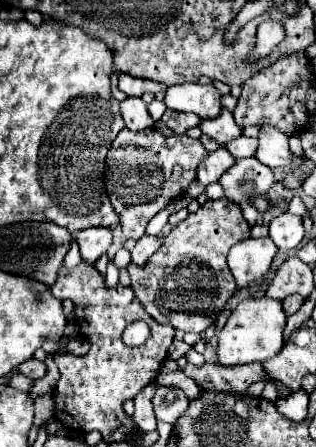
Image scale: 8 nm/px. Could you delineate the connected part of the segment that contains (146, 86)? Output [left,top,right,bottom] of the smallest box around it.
[118,74,166,96]

